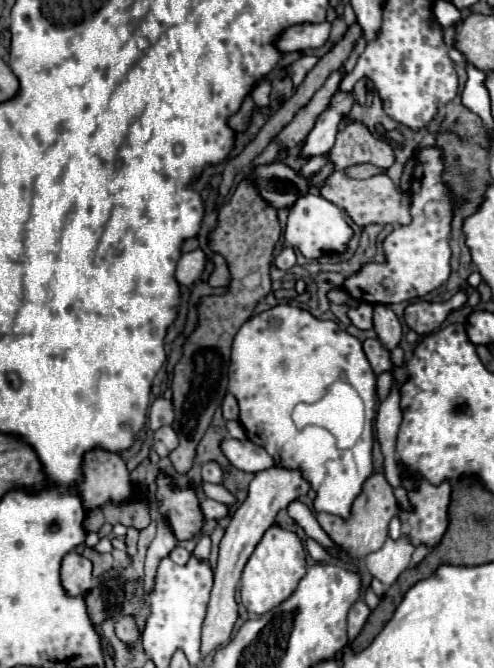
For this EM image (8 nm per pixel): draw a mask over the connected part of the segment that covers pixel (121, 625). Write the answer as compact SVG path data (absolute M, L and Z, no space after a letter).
M126 617L126 621L116 621L114 629L116 629L118 639L124 641L124 643L128 643L128 645L140 637L140 633L136 629L136 623L130 617Z

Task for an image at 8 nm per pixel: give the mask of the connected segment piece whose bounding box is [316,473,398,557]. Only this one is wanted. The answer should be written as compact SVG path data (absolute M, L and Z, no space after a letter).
M370 475L364 483L364 491L358 497L358 511L354 509L352 515L348 519L340 519L328 513L316 513L316 519L320 523L320 527L338 543L342 545L350 555L354 557L366 557L368 553L380 549L388 537L388 523L392 519L392 515L396 515L398 505L396 499L392 497L392 487L388 485L384 475Z

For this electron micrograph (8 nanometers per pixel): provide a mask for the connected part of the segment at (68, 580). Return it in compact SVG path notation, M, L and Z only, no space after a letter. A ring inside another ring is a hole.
M72 551L62 559L60 577L66 595L86 595L92 589L92 563L86 557Z

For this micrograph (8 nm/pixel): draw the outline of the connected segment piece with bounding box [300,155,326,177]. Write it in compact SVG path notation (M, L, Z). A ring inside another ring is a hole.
M322 155L322 157L312 157L302 169L300 169L300 177L308 177L308 175L314 175L320 167L324 167L326 165L326 155Z

